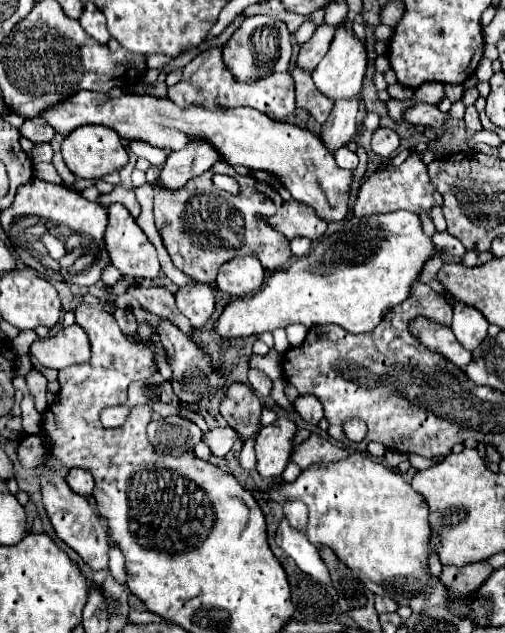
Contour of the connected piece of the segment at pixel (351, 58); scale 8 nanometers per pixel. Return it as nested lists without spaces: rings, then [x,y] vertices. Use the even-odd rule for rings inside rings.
[[[341,25],[337,29],[333,41],[331,41],[331,47],[329,47],[327,55],[319,61],[319,65],[315,67],[311,77],[313,77],[315,87],[323,95],[327,95],[327,99],[339,101],[339,99],[351,99],[359,93],[361,81],[365,77],[365,69],[367,69],[367,53],[365,53],[363,43],[357,39],[357,35],[351,29]]]

